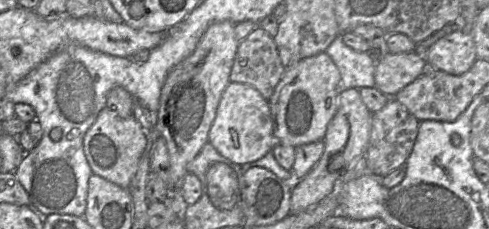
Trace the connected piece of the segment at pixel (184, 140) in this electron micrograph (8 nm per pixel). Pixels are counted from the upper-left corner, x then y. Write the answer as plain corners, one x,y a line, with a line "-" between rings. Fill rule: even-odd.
230,21
212,23
203,34
194,52
174,67
161,90
159,107
155,115
155,129
166,143
170,162
170,191
180,193
180,185
188,173
188,165
208,142
209,131
215,119
221,96
230,81
230,73
239,41
235,37
235,24

